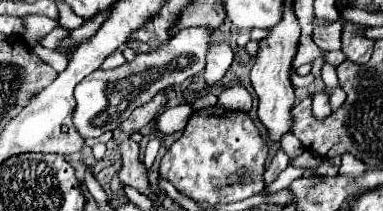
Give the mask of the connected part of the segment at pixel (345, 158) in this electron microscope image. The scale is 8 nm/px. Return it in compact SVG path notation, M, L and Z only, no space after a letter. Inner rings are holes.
M345 153L345 155L341 155L339 173L341 175L349 175L349 177L359 177L363 173L363 163L359 159L355 159L353 155Z

